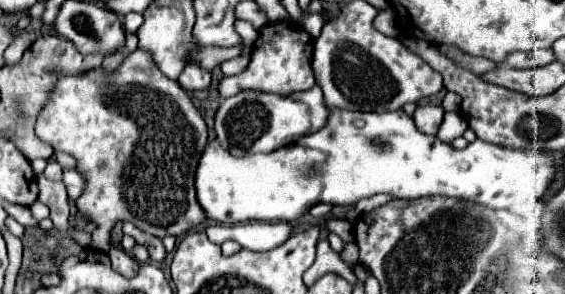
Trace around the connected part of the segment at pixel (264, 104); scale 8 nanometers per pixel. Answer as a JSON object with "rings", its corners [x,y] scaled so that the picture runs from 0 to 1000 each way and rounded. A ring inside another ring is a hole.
{"rings":[[[563,293],[542,313],[520,313],[513,327],[496,320],[471,320],[471,313],[425,313],[411,333],[400,333],[379,408],[382,463],[389,490],[407,517],[418,524],[418,497],[428,497],[442,517],[481,517],[485,503],[499,503],[517,490],[538,456],[563,449],[577,429],[584,374],[573,354],[570,306]]]}

